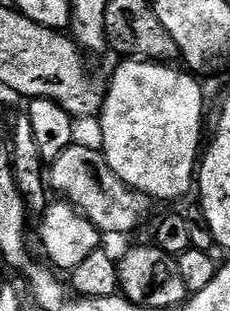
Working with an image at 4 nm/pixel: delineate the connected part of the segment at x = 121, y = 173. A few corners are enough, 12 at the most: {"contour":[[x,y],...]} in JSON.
{"contour":[[127,59],[97,122],[109,169],[167,203],[192,194],[200,80]]}

